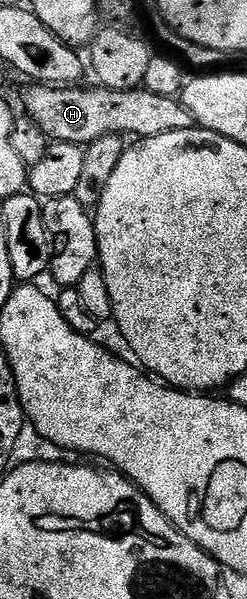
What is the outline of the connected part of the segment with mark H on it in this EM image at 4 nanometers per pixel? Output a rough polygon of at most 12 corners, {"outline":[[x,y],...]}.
{"outline":[[30,85],[26,115],[52,141],[146,138],[196,127],[182,99]]}

